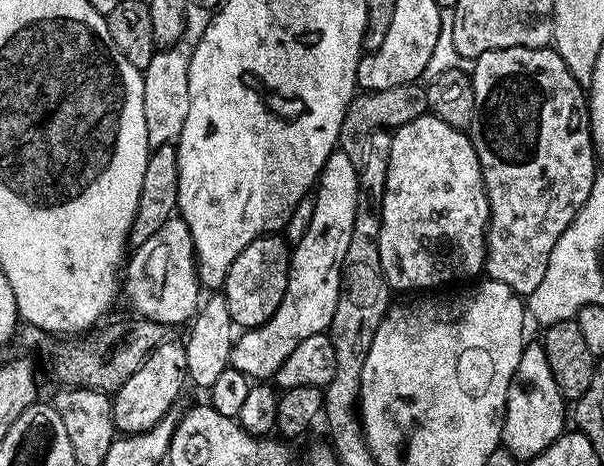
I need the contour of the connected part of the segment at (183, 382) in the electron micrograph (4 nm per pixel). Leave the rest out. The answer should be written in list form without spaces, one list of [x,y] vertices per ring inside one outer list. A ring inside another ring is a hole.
[[[166,340],[145,357],[139,372],[135,372],[135,376],[131,376],[131,380],[127,380],[127,384],[120,386],[112,395],[114,427],[122,435],[138,434],[155,428],[166,412],[178,405],[177,397],[184,386],[187,386],[185,347],[180,341]]]

